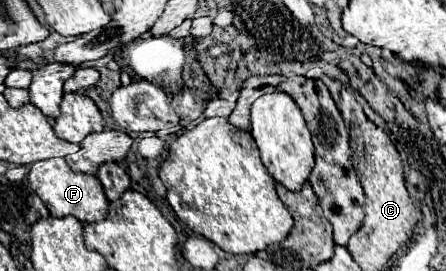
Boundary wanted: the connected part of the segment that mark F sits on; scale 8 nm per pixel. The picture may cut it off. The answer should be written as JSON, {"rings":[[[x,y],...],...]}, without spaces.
{"rings":[[[56,157],[32,163],[30,165],[30,175],[28,175],[30,187],[38,193],[38,197],[48,207],[52,217],[72,215],[72,217],[76,217],[80,221],[86,221],[86,223],[104,219],[106,209],[108,209],[108,199],[104,195],[102,183],[94,175],[74,173],[64,159],[65,157]]]}

